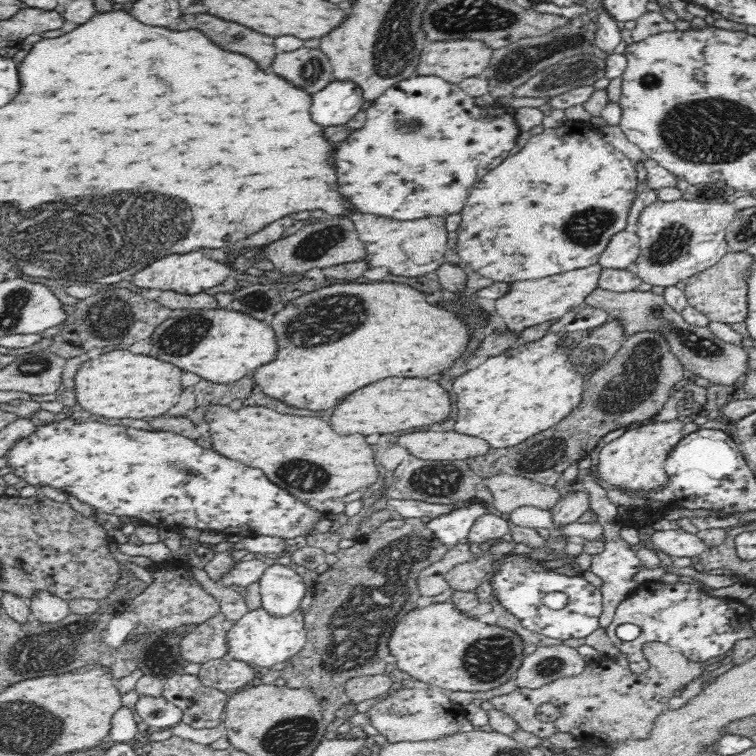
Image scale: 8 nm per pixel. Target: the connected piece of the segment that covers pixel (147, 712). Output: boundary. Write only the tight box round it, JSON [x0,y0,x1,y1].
[135,696,183,730]

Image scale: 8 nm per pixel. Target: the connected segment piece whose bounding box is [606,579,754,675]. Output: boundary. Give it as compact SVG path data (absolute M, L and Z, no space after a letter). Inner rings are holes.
M681 579L676 584L667 584L659 580L648 581L640 584L633 593L626 597L626 600L620 602L616 607L612 622L606 628L607 634L611 637L613 645L618 648L619 652L626 654L630 670L634 674L640 675L649 667L641 649L642 645L647 642L662 642L678 651L682 651L686 658L692 659L694 662L704 663L706 660L710 660L710 658L730 653L736 641L754 636L752 629L750 629L752 614L745 611L742 605L743 601L714 597L707 593L702 593L700 587L705 587L705 585L699 581L694 582L685 579ZM620 624L634 624L634 626L638 626L640 628L639 636L632 641L618 639L614 634L616 627L620 626Z

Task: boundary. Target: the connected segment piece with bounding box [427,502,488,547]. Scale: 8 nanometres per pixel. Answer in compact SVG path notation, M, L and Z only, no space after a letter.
M470 502L450 514L431 519L427 527L444 545L454 547L460 541L466 542L473 522L486 512L488 508L482 502Z

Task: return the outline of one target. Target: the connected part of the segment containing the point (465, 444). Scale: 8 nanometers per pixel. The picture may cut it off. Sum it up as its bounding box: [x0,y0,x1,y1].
[396,431,489,461]

